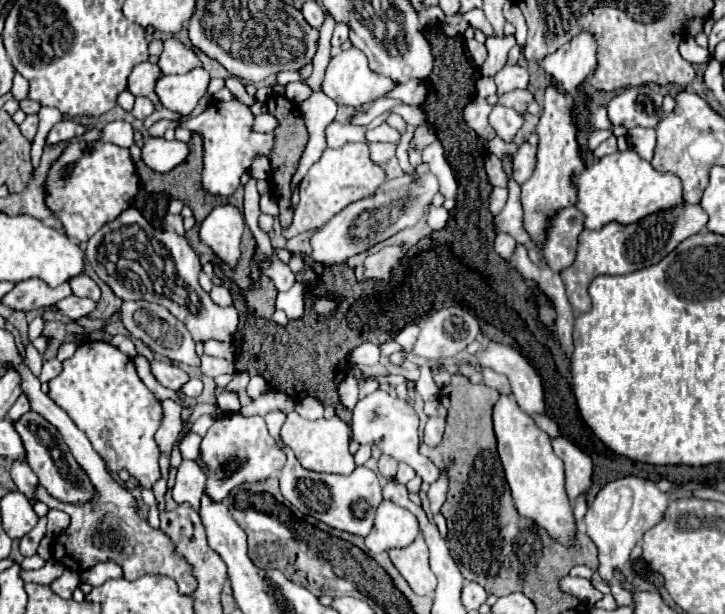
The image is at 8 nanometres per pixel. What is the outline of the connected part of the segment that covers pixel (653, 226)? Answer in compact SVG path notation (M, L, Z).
M682 202L680 206L674 206L672 210L660 210L654 212L640 222L622 226L618 222L608 222L600 230L584 230L578 238L578 252L572 266L560 272L562 282L566 284L566 294L570 304L576 312L588 312L590 310L590 296L588 286L598 274L628 274L636 272L640 268L658 264L662 258L666 258L682 240L698 234L708 222L706 212L700 206L692 206L688 202Z

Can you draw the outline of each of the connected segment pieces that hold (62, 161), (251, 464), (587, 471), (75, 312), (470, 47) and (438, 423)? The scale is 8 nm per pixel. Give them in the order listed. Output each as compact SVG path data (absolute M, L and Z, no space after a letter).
M72 138L48 170L44 182L44 204L58 216L66 236L84 244L104 224L112 222L126 208L130 208L138 192L138 182L140 178L128 148L120 148L102 140L86 142L82 138Z
M222 416L212 424L208 434L202 438L200 456L206 472L206 494L212 502L224 502L234 488L246 482L264 482L272 472L278 472L286 464L286 454L276 446L262 416Z
M564 436L554 438L552 448L566 466L566 492L568 498L574 502L582 492L588 490L588 486L591 486L592 460L588 454L576 448L572 442L568 442Z
M68 296L68 298L58 302L58 308L60 308L60 314L64 314L64 316L68 316L72 320L80 320L82 316L88 316L96 308L96 302L90 300L90 298Z
M470 38L470 40L466 40L466 56L474 66L482 66L488 52L486 52L486 46L482 42L476 42L474 38Z
M428 418L426 428L424 428L424 442L428 446L436 446L440 444L444 434L444 420L442 418Z

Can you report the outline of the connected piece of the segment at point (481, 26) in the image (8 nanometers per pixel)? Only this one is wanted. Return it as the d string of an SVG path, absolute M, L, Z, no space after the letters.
M470 10L470 12L464 14L464 18L466 18L474 28L478 28L486 38L494 36L494 30L492 30L492 26L490 26L490 22L486 20L486 16L484 16L482 10Z

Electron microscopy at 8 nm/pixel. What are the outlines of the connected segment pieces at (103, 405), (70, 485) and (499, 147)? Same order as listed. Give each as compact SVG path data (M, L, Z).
M88 340L78 346L72 358L64 360L64 370L48 382L48 388L48 396L88 436L110 472L124 468L142 488L152 490L160 478L160 448L154 434L162 420L162 406L138 378L132 358L108 342Z
M28 412L26 416L22 416L22 420L18 420L18 424L14 424L14 428L24 442L28 466L36 472L36 476L40 478L40 484L48 490L50 496L58 498L60 502L68 502L68 504L92 502L92 498L96 496L96 488L88 480L86 472L78 466L72 452L64 444L62 436L58 436L58 430L50 422L46 422L36 412Z
M496 136L496 138L492 138L490 142L488 142L488 152L490 154L494 154L494 156L498 156L498 158L502 158L504 154L512 154L516 150L516 146L514 144L506 144L500 136Z

